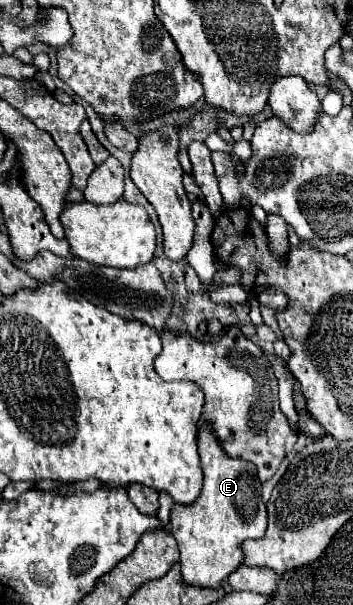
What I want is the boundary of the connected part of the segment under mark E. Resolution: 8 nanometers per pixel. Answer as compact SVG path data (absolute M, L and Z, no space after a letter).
M199 419L197 433L199 455L205 473L203 489L197 501L191 505L173 505L169 531L177 539L181 551L179 563L183 579L199 587L219 587L223 581L227 581L229 573L233 573L243 563L239 545L245 539L259 539L265 533L267 513L261 499L261 481L257 477L255 465L245 459L229 457L223 451L219 439L215 439L207 419Z

